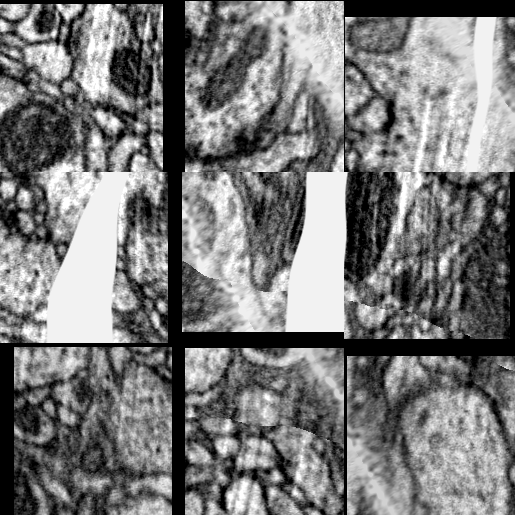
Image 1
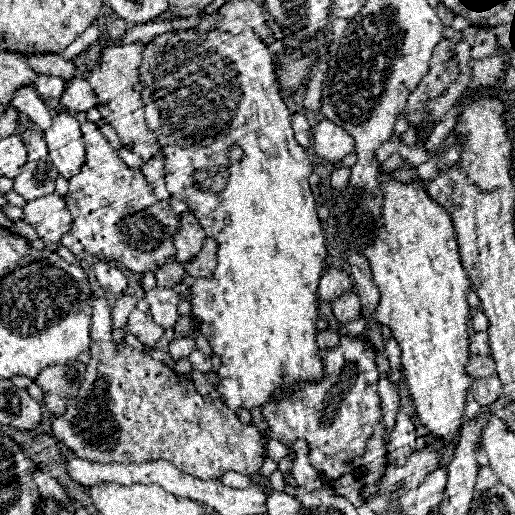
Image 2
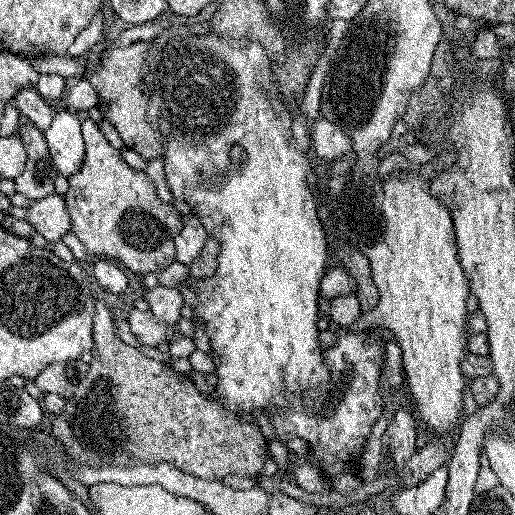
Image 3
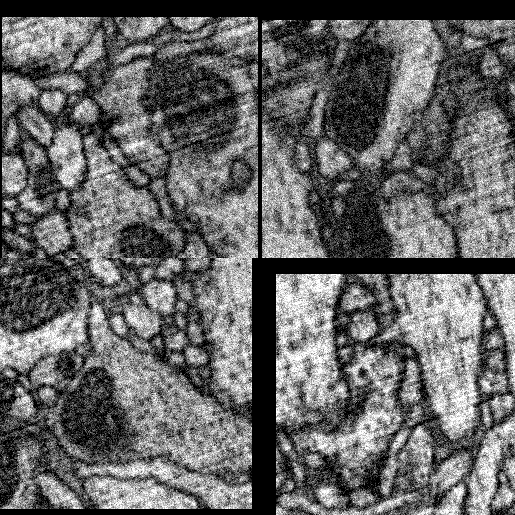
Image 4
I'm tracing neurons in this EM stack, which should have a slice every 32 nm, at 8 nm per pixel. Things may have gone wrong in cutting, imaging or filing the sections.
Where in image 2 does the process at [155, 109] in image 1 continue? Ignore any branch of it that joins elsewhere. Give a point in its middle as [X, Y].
[174, 274]

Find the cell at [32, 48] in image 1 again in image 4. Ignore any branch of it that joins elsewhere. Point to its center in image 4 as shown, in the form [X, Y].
[52, 232]

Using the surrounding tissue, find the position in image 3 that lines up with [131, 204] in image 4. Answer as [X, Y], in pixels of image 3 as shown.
[129, 188]

